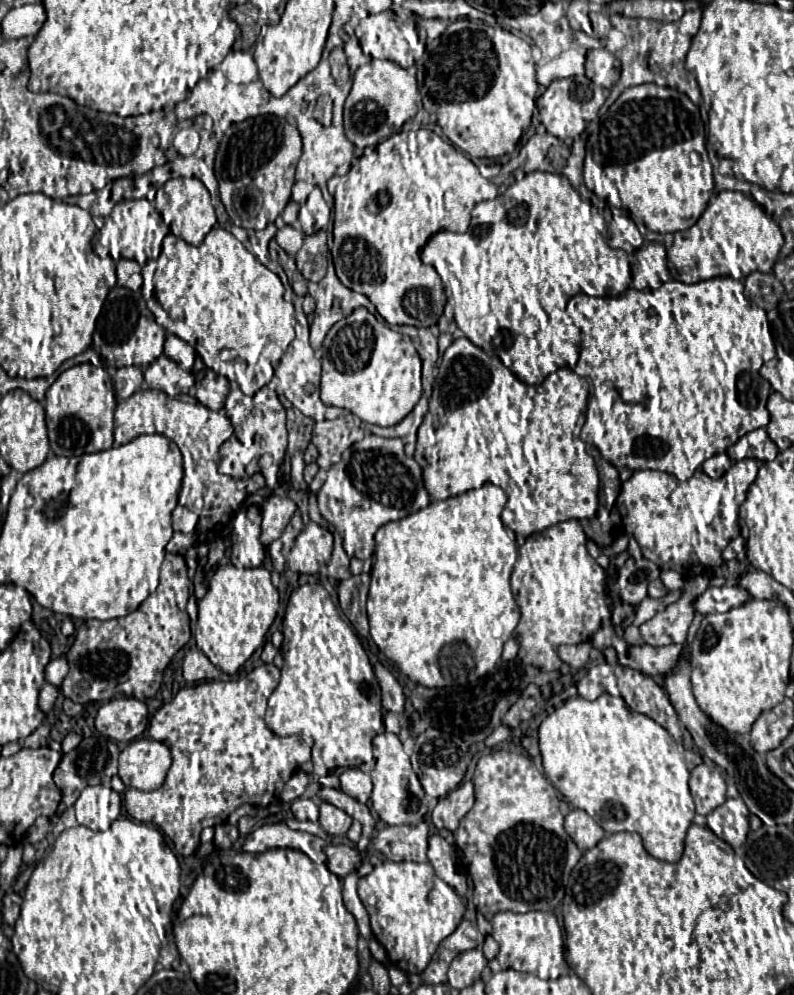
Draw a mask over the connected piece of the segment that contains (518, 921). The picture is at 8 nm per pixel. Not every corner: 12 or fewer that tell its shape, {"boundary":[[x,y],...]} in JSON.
{"boundary":[[498,912],[502,968],[538,978],[568,972],[552,912]]}

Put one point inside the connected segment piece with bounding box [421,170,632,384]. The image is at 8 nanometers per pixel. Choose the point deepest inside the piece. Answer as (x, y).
(540, 225)

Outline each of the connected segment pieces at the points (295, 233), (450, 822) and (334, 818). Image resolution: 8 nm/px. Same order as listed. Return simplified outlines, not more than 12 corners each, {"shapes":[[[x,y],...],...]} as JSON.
{"shapes":[[[294,226],[276,232],[276,242],[290,254],[302,248],[304,232]],[[464,780],[436,804],[432,822],[456,830],[474,806],[474,784]],[[328,802],[320,804],[326,834],[344,836],[352,818]]]}

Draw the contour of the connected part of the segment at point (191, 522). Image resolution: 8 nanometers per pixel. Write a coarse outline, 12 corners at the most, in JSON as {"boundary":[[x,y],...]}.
{"boundary":[[186,506],[172,512],[176,532],[194,532],[198,516]]}

